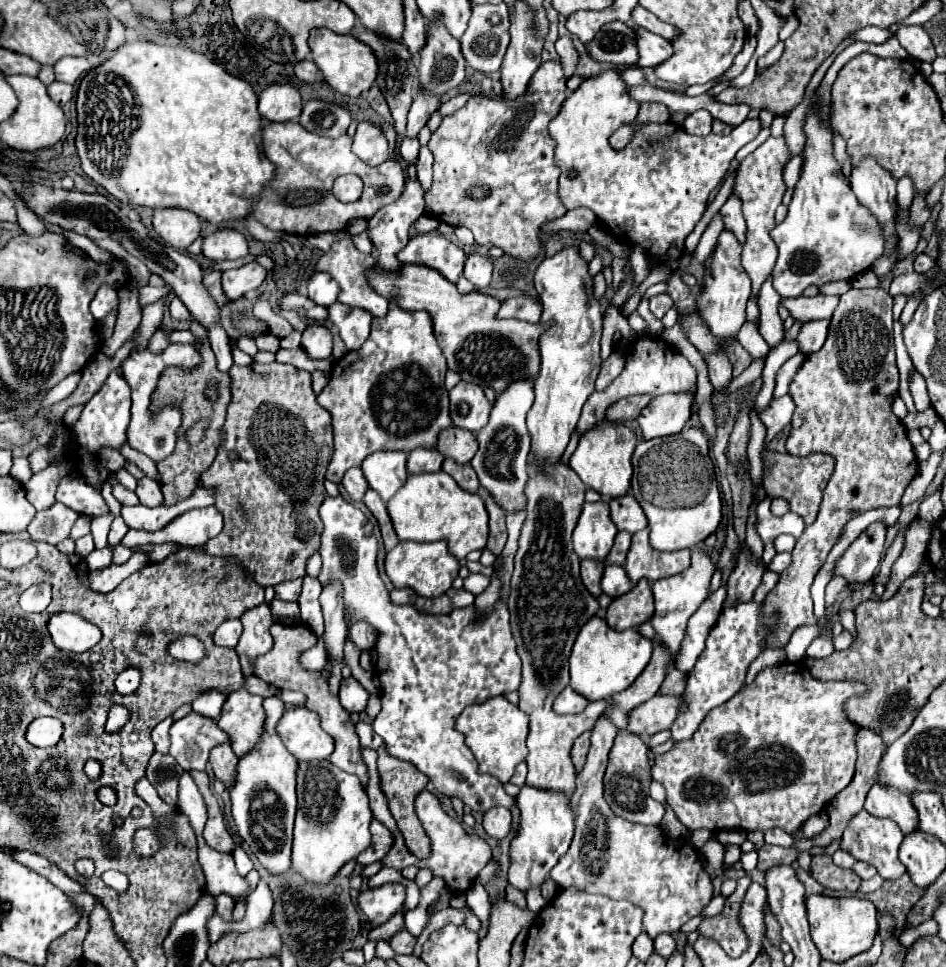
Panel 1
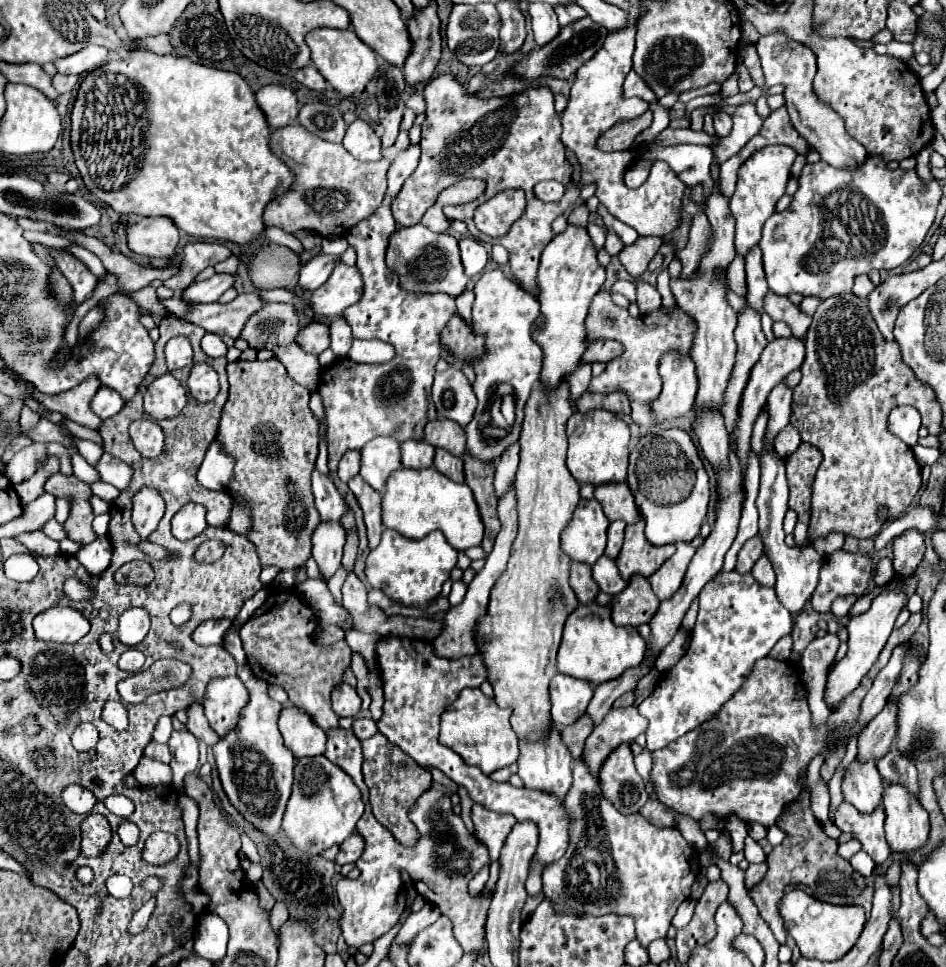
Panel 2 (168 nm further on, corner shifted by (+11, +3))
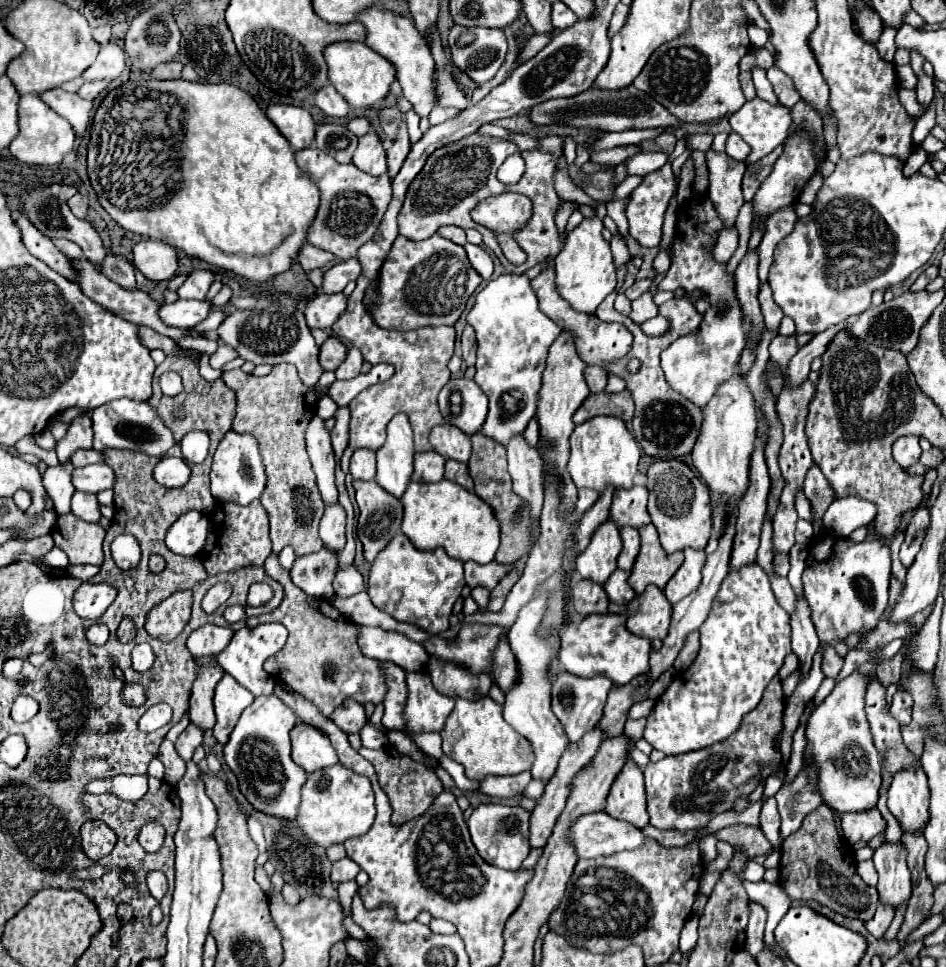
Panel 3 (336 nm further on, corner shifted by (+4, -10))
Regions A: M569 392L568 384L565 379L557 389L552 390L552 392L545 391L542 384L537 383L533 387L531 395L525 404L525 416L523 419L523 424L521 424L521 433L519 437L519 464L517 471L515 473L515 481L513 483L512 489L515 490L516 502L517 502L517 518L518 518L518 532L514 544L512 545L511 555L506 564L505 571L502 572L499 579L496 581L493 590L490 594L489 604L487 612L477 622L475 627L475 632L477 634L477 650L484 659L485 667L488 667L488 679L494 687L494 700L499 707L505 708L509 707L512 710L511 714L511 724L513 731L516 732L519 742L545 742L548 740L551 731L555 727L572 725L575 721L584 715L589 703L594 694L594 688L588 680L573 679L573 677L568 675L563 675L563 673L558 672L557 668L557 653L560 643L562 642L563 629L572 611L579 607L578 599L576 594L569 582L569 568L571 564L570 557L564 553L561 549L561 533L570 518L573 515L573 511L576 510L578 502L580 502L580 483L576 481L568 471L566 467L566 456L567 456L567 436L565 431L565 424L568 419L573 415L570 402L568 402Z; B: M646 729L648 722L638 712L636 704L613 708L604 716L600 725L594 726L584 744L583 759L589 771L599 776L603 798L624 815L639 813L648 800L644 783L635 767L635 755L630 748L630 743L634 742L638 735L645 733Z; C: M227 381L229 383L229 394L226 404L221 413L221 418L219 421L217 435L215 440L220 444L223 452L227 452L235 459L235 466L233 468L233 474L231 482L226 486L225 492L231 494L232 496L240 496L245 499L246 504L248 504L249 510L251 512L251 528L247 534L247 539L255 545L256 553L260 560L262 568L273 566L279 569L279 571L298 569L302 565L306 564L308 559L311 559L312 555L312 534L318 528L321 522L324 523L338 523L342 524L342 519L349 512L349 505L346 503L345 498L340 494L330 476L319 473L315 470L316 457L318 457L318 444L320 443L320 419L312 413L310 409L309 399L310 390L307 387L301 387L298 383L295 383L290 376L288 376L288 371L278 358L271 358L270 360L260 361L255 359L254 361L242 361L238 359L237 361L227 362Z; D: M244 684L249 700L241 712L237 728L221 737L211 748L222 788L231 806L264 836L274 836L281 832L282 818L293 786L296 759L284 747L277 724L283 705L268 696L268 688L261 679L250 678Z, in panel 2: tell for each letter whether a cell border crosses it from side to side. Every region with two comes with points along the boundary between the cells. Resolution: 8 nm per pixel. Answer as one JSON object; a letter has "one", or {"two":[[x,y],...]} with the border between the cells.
{"A":{"two":[[558,673],[548,683],[550,714],[556,726]]},"B":{"two":[[629,744],[622,742],[601,762],[598,769],[599,775]]},"C":{"two":[[314,469],[311,472],[310,486],[314,506],[321,521]]},"D":"one"}

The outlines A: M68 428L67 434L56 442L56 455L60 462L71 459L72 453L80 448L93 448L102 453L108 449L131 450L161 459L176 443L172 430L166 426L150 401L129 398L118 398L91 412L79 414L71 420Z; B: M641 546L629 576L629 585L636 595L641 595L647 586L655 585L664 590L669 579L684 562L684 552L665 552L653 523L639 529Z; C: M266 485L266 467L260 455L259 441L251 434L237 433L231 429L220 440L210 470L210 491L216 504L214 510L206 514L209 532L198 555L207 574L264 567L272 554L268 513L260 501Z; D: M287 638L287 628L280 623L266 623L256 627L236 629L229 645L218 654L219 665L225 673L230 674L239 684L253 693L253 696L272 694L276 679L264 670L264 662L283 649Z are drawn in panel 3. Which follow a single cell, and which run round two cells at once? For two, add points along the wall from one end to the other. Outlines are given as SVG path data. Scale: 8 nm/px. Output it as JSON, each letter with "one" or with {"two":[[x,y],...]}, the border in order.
{"A":{"two":[[90,412],[93,430],[93,447]]},"B":"one","C":{"two":[[259,500],[254,499],[246,505],[227,500],[223,502],[216,501]]},"D":"one"}

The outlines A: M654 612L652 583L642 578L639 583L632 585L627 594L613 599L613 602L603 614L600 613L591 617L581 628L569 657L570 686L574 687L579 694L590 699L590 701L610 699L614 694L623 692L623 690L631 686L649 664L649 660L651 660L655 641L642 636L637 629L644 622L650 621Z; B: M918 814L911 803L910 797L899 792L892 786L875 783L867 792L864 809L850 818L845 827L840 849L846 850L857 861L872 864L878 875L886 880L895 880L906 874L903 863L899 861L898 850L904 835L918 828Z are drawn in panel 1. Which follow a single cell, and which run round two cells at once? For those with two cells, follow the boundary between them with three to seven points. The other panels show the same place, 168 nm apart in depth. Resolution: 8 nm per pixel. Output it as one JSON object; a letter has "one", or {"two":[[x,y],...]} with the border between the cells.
{"A":{"two":[[603,614],[606,623],[616,630],[636,629]]},"B":{"two":[[864,808],[875,816],[890,818],[904,834]]}}

